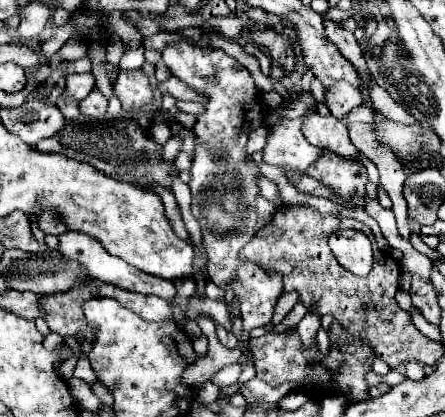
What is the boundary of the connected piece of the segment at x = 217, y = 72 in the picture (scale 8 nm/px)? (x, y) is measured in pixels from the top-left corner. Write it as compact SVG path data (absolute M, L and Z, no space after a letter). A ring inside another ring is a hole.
M185 39L169 43L163 49L163 61L169 67L171 75L185 81L195 91L207 95L205 113L197 115L193 133L199 139L195 149L195 159L191 167L191 193L193 193L193 215L201 223L203 245L209 257L209 277L215 285L223 287L229 283L235 299L239 301L239 313L243 319L241 339L249 343L249 331L263 327L271 321L273 305L283 293L283 283L279 273L267 273L253 261L243 261L239 251L245 243L255 237L257 229L257 211L255 199L259 195L257 181L261 179L259 165L255 161L245 161L247 151L247 131L243 129L247 121L263 119L263 103L257 99L259 89L253 83L251 73L237 63L237 59L215 49L199 49L197 45L187 43ZM209 77L215 77L217 83L207 83Z

